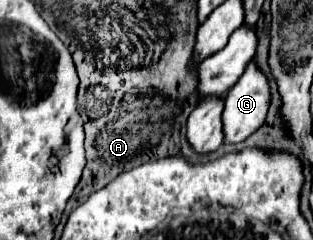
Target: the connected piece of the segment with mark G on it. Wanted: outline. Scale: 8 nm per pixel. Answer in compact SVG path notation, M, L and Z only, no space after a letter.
M249 62L245 72L241 74L241 78L237 80L237 84L233 88L229 88L229 92L225 94L225 110L223 110L225 140L231 144L237 144L237 142L243 142L247 136L251 136L265 122L269 106L271 106L269 80L261 72L257 62Z

